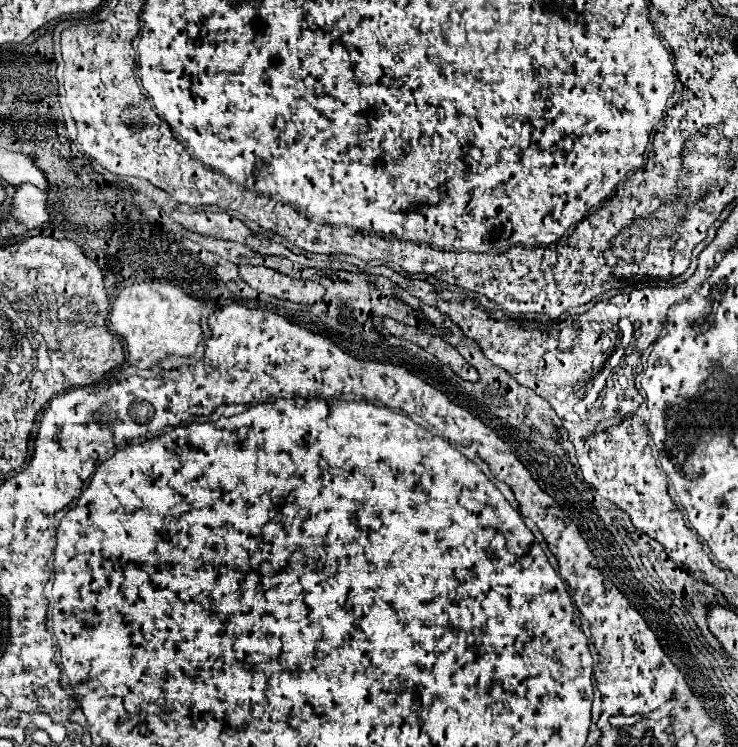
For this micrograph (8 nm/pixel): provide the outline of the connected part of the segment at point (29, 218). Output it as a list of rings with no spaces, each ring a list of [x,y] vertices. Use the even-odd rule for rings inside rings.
[[[20,184],[16,186],[16,192],[10,204],[10,214],[22,226],[28,226],[28,228],[46,226],[48,224],[46,198],[48,194],[34,188],[32,184]]]

